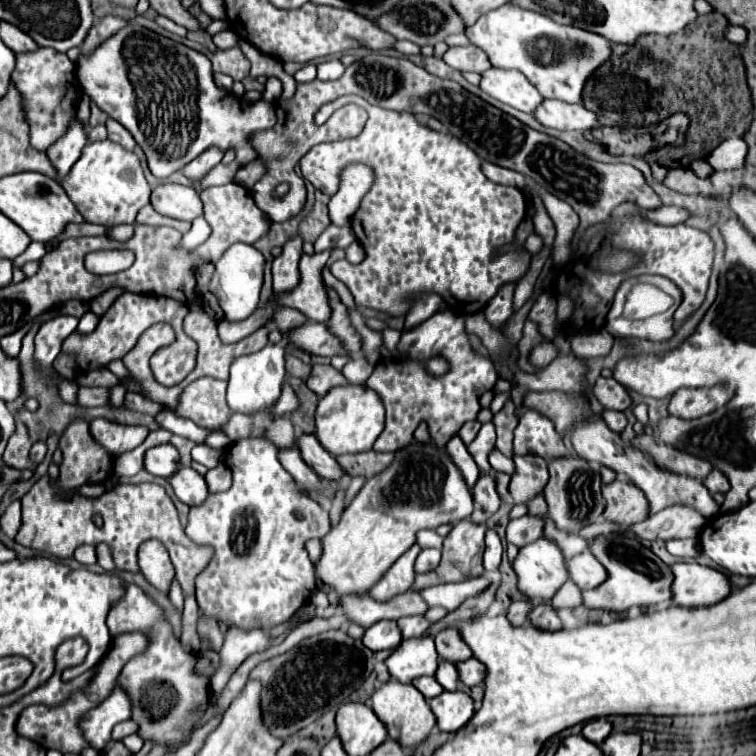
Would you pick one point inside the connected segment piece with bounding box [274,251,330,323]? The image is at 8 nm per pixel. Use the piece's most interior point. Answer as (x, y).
(308, 297)

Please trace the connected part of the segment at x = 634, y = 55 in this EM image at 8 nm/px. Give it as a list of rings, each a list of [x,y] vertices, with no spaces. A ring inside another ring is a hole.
[[[716,11],[700,15],[682,35],[642,35],[634,45],[612,45],[610,59],[590,75],[582,91],[582,105],[598,115],[600,125],[630,125],[644,127],[658,123],[672,113],[684,113],[690,119],[684,149],[688,149],[688,161],[706,159],[724,139],[738,137],[746,129],[746,119],[752,115],[750,89],[746,83],[746,69],[740,55],[740,45],[734,45],[722,37],[726,23]],[[642,51],[648,51],[644,57]]]

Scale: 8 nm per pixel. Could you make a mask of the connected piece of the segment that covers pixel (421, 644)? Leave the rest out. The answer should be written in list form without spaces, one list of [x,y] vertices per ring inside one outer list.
[[[406,639],[402,641],[394,653],[386,659],[388,671],[402,683],[412,683],[412,679],[422,675],[434,675],[438,667],[438,653],[434,647],[434,639]]]

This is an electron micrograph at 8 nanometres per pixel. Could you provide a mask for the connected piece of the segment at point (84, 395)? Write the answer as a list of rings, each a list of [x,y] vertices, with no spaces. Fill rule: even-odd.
[[[84,387],[76,393],[78,407],[100,407],[108,403],[108,391],[100,387]]]

